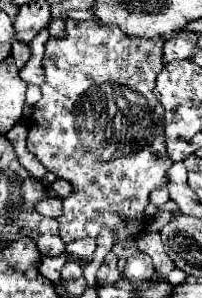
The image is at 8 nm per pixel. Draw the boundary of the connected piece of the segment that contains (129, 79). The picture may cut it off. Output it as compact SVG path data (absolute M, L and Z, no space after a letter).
M67 18L65 20L67 26L67 34L63 38L49 38L45 44L45 56L43 56L43 70L45 70L45 82L41 84L41 100L33 106L33 112L29 116L29 138L27 138L27 150L39 158L39 162L53 172L57 178L65 178L71 182L73 192L63 198L63 214L57 218L59 222L59 230L61 230L61 238L63 242L73 242L85 236L97 238L99 228L111 228L117 232L117 240L133 240L137 238L137 234L143 230L145 224L141 224L145 220L145 206L149 204L149 194L155 188L163 188L167 184L167 168L173 164L173 160L167 156L165 150L165 132L163 132L163 106L159 104L159 100L153 94L155 88L155 78L157 74L163 70L163 38L129 38L127 34L123 34L123 30L119 30L117 26L99 26L99 22L95 20L73 20Z

